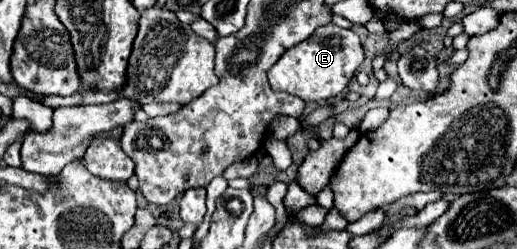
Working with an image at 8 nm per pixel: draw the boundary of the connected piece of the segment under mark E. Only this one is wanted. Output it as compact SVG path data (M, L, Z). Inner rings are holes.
M328 23L318 27L302 43L288 49L280 61L270 67L268 79L274 91L296 95L302 101L328 101L342 95L362 61L364 49L360 37L352 29L342 29L334 23Z

